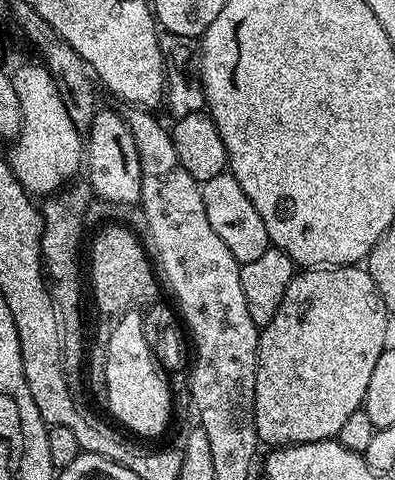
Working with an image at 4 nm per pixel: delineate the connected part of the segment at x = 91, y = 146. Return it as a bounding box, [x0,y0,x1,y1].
[86,108,142,206]

